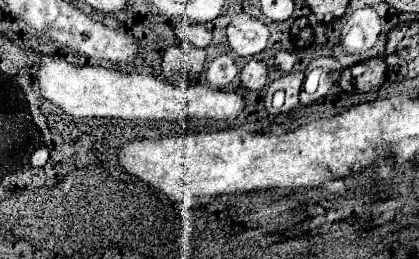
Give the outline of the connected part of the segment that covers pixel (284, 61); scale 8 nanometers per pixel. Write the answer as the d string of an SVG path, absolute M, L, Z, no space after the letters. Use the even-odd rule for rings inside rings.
M279 51L279 53L275 55L275 67L277 67L279 71L289 73L293 65L295 65L295 55L293 55L293 53L289 53L289 51Z

